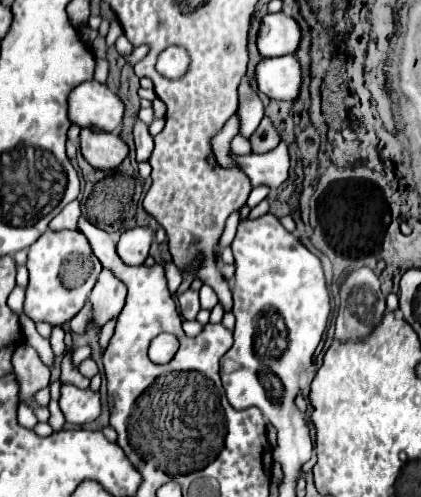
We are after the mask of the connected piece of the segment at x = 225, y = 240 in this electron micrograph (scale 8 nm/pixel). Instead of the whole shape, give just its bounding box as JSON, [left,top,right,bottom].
[217,210,239,265]

